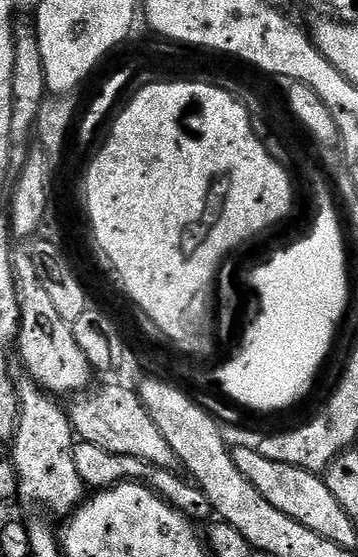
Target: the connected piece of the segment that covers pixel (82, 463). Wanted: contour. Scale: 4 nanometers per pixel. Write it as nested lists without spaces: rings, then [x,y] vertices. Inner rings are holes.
[[[86,440],[74,443],[73,449],[75,467],[79,469],[79,478],[83,478],[86,489],[104,490],[114,488],[117,484],[140,482],[163,497],[175,510],[182,512],[188,520],[202,522],[201,520],[206,519],[205,521],[208,521],[214,515],[207,494],[203,494],[199,485],[194,484],[192,479],[186,478],[180,471],[163,466],[151,466],[151,462],[143,462],[143,458],[131,458],[131,454],[111,454]]]

